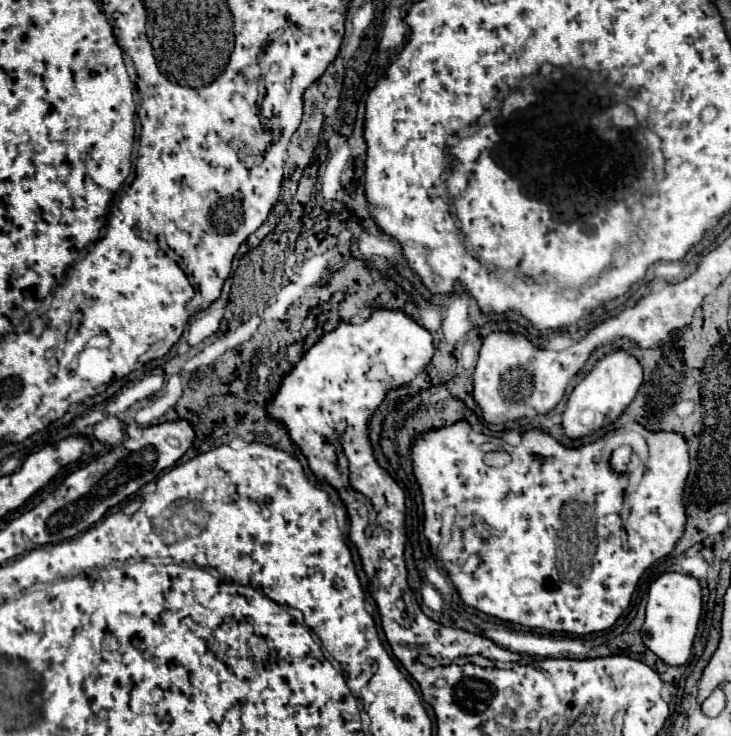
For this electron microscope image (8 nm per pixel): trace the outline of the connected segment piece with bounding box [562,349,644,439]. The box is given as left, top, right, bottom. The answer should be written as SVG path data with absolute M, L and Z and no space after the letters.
M616 349L610 355L602 357L596 361L596 365L592 367L592 371L588 371L572 389L570 397L568 397L568 405L566 411L562 413L562 427L564 433L572 439L590 435L592 431L612 423L618 419L618 415L626 409L626 405L634 399L638 387L642 385L642 365L640 361L624 351L624 349Z

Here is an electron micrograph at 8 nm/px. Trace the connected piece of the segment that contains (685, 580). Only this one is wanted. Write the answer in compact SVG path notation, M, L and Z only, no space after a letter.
M664 573L650 585L645 621L641 629L642 638L653 640L653 644L656 644L656 649L658 649L658 657L662 657L664 663L682 665L690 657L700 615L702 615L700 581L684 573Z

